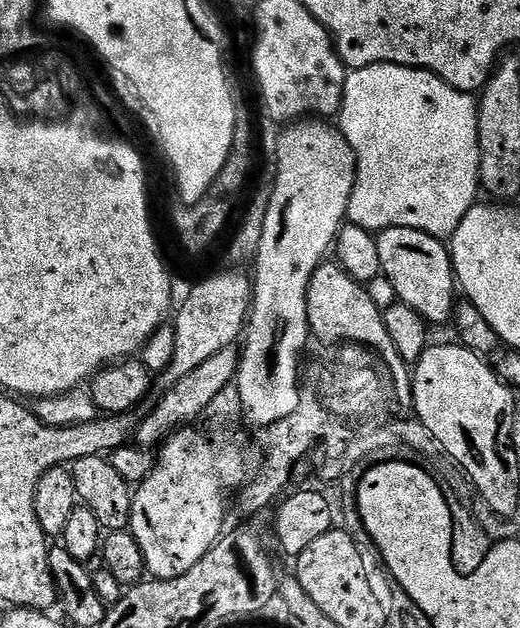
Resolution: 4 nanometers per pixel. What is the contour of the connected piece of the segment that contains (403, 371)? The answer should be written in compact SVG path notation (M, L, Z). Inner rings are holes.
M324 263L317 267L307 288L307 327L312 338L320 337L328 347L338 347L344 343L363 345L384 361L390 372L390 380L399 377L399 397L407 401L407 384L411 382L408 366L397 355L389 331L385 331L383 310L369 299L366 288L346 273L338 263Z

